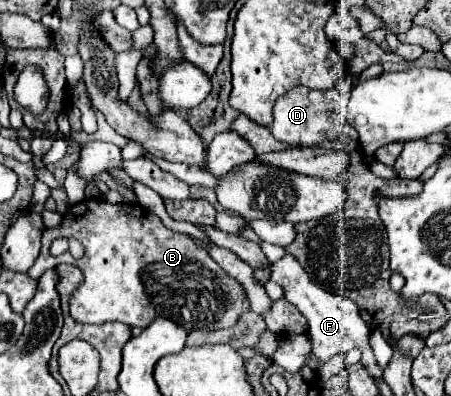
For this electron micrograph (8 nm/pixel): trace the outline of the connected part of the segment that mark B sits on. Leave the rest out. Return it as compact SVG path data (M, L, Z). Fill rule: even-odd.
M97 198L97 200L83 200L83 202L75 204L75 206L69 206L67 214L63 216L63 224L61 224L59 228L53 228L53 230L45 230L45 232L43 232L43 246L41 246L41 254L39 254L39 258L35 260L35 264L31 266L29 274L31 274L33 278L39 278L45 270L49 270L49 268L57 268L57 266L59 266L59 264L63 264L63 262L69 262L69 264L79 266L79 268L83 270L83 274L85 274L85 282L83 282L83 286L79 286L79 288L75 290L73 298L71 298L71 314L77 318L77 322L83 322L83 324L123 322L123 324L129 324L129 326L147 328L153 320L157 320L157 318L167 318L167 320L171 320L171 322L179 324L181 328L185 328L187 332L199 330L199 332L207 334L207 332L211 332L211 330L221 330L221 328L231 328L231 326L235 326L235 324L239 322L239 318L243 316L243 312L247 312L247 310L249 310L249 300L247 300L247 294L245 294L245 288L241 286L241 282L237 282L237 280L235 280L235 278L231 278L231 276L229 276L229 274L227 274L221 266L217 266L205 250L197 248L197 246L191 242L191 238L189 238L187 234L177 234L177 232L171 232L169 228L165 228L165 226L161 224L161 220L159 220L155 214L151 214L151 212L143 210L139 204L133 204L133 206L131 206L131 204L109 204L109 202L105 202L103 198ZM59 236L61 236L61 238L63 238L63 236L77 238L77 240L85 246L85 256L83 256L83 258L79 258L79 260L75 260L75 258L53 258L53 256L49 254L49 246L51 246L51 242L53 242L55 238L59 238Z

